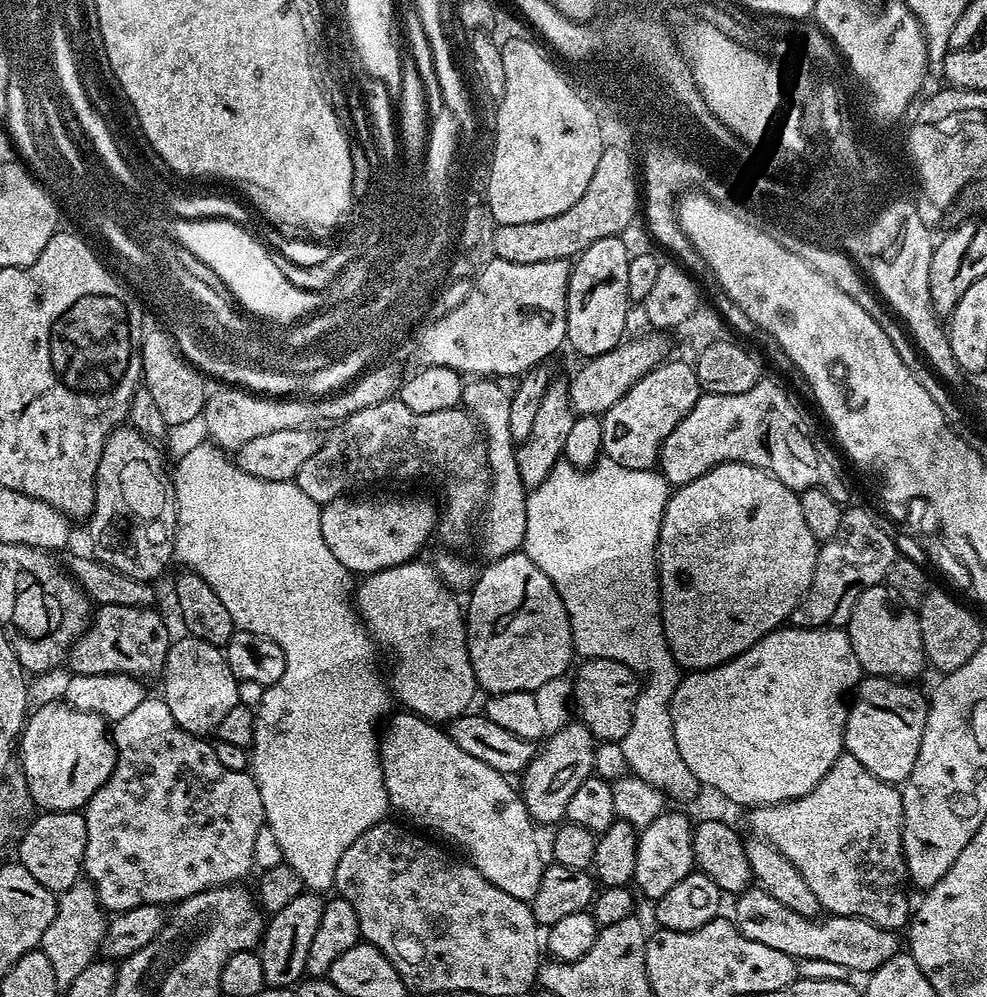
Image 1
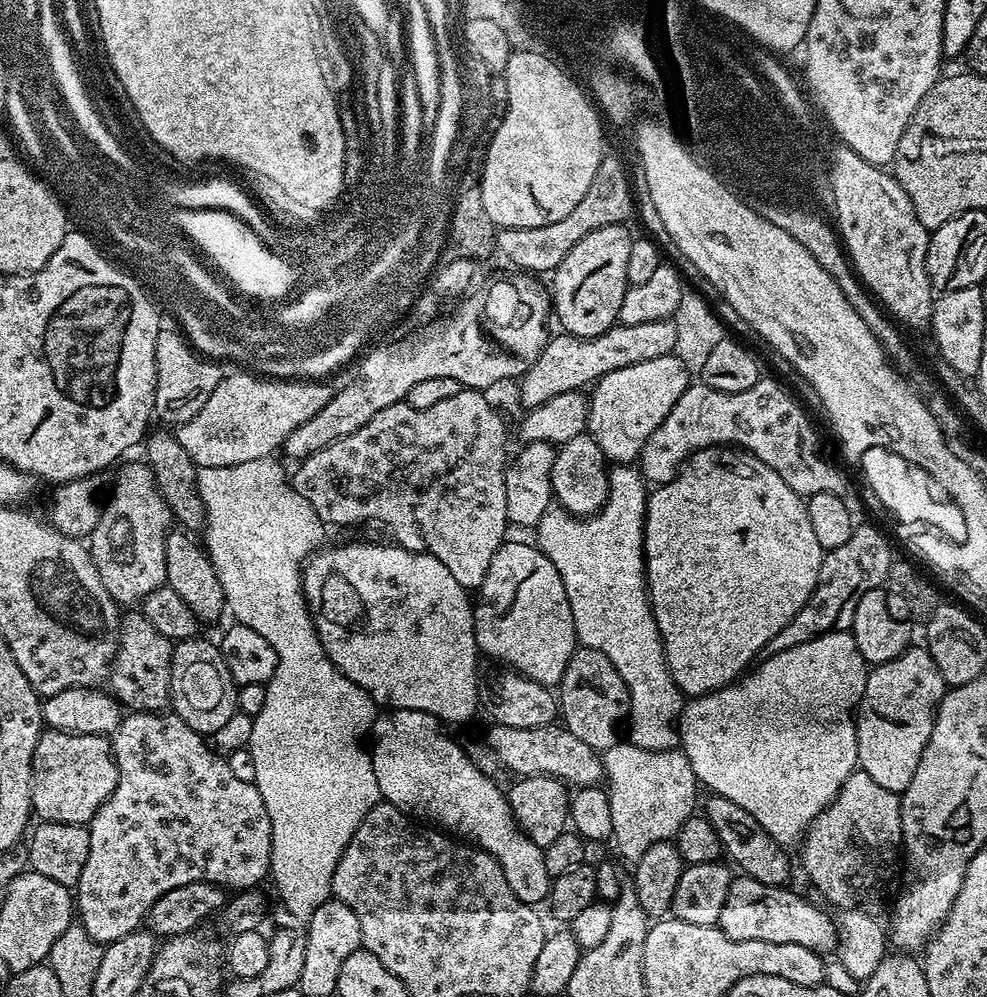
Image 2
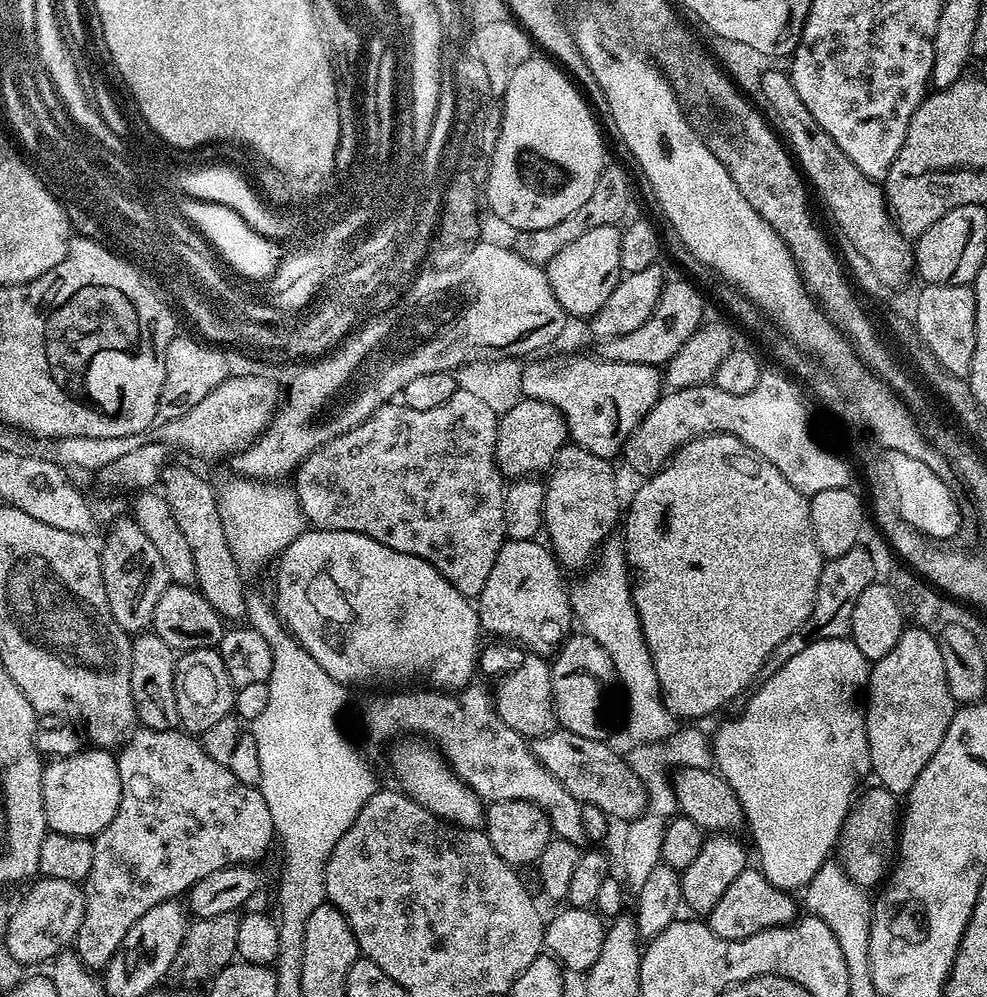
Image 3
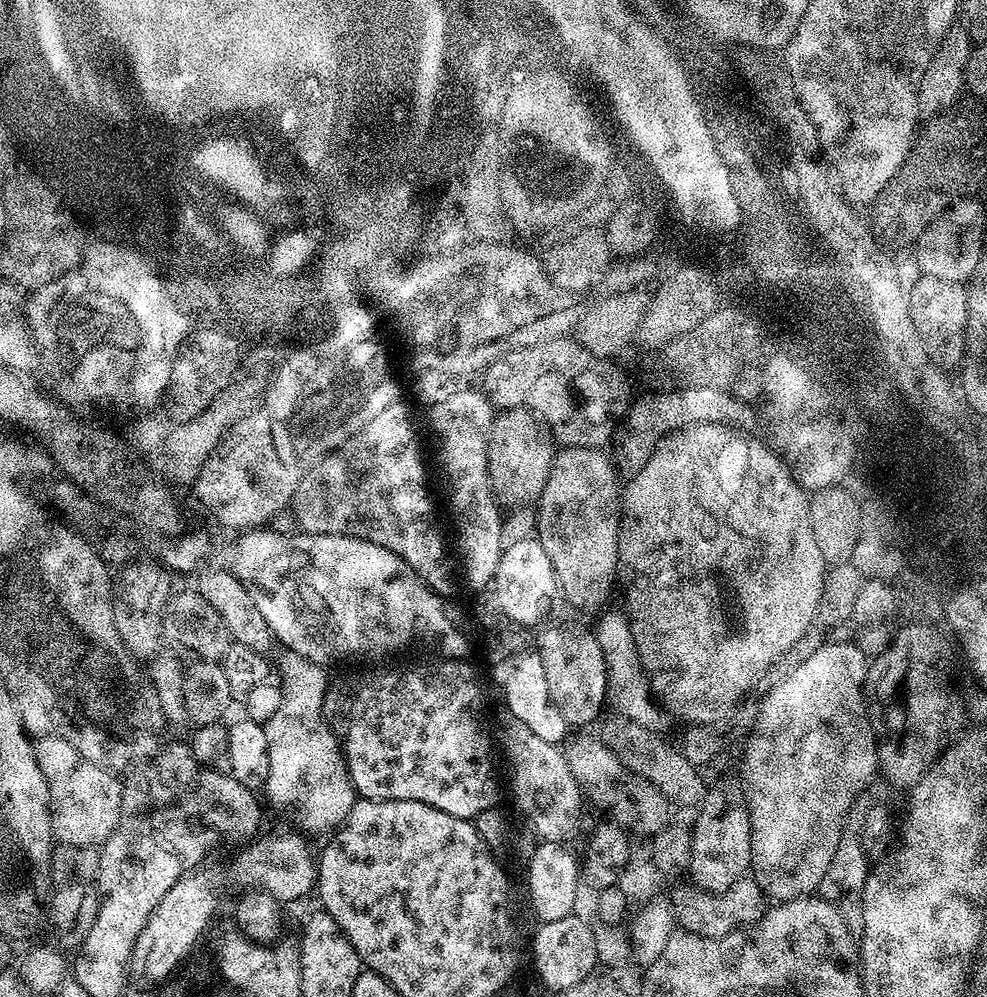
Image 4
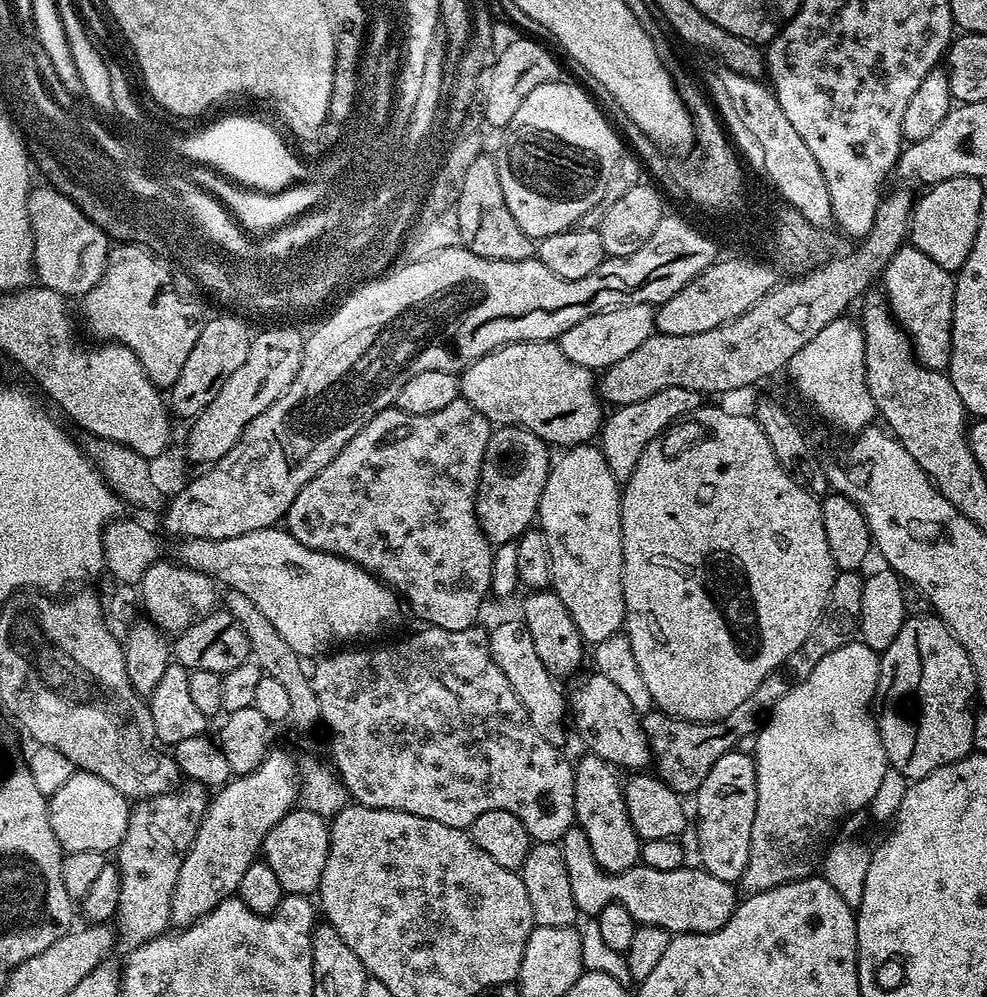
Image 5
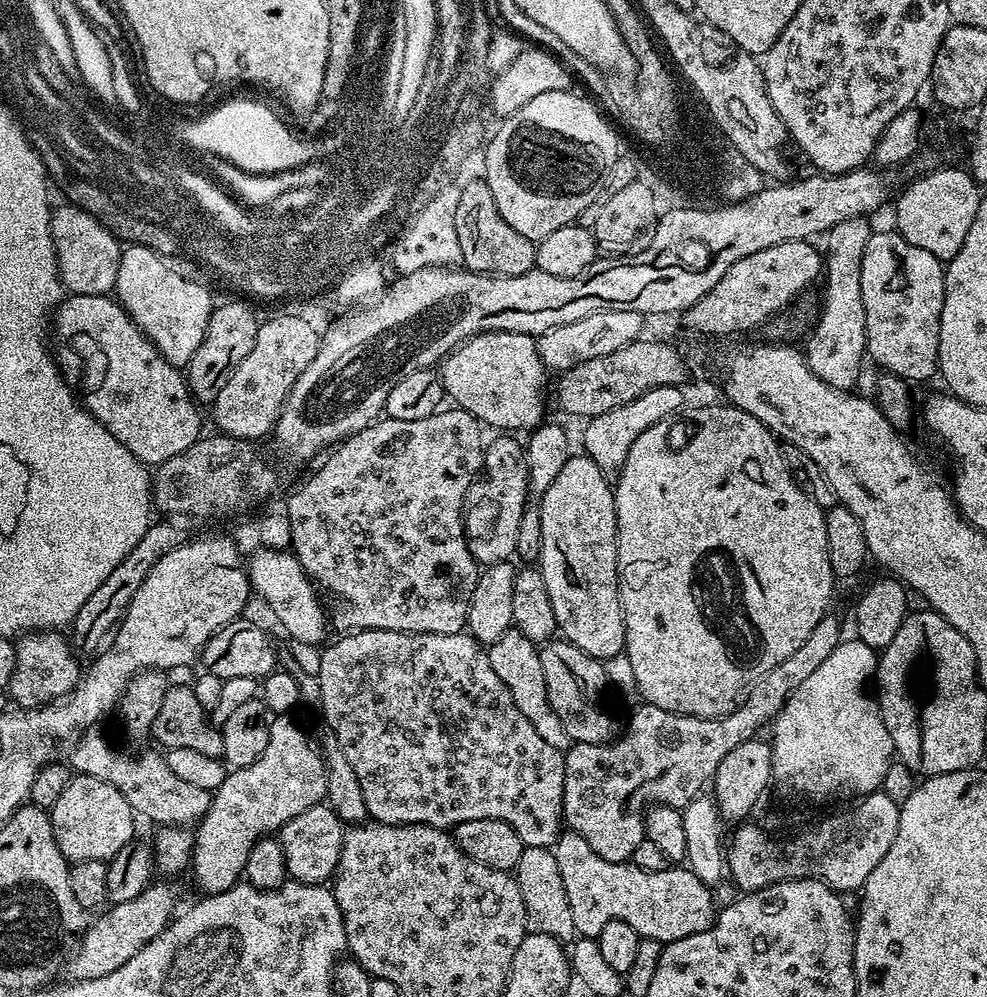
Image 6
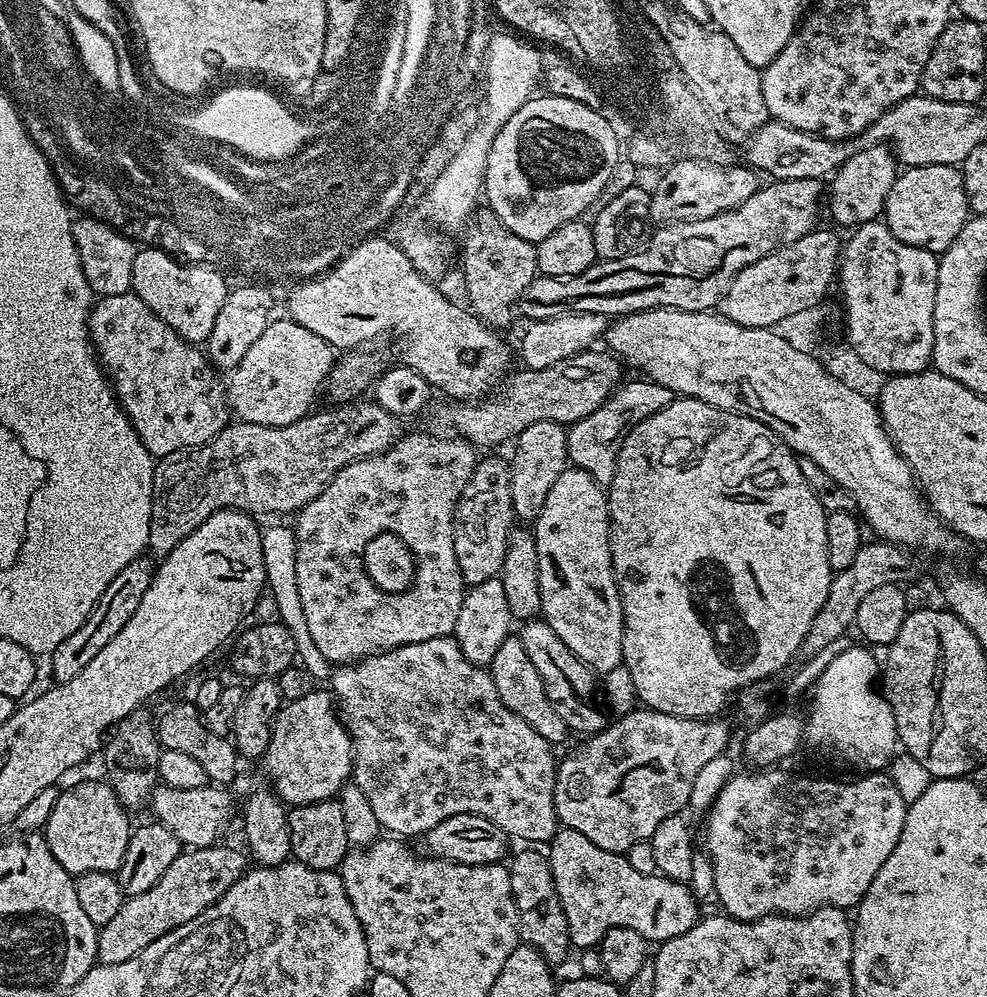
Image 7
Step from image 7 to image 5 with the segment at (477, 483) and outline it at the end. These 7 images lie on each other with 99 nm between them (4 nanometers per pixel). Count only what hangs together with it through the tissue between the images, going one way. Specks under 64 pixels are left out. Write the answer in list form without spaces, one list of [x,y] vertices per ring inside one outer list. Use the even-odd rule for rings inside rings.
[[[500,426],[486,442],[480,485],[476,491],[476,517],[488,543],[497,546],[517,541],[533,527],[540,511],[542,490],[550,467],[549,445],[530,430]]]

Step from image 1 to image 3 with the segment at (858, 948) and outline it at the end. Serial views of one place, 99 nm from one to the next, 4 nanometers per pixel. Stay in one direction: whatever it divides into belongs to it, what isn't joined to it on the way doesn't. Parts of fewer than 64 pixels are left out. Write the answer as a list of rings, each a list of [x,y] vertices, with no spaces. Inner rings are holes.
[[[755,867],[744,869],[738,878],[718,898],[718,906],[706,913],[706,923],[710,931],[723,940],[745,940],[767,928],[781,928],[783,924],[791,924],[797,919],[796,904],[793,893],[783,892],[765,878],[764,873]]]

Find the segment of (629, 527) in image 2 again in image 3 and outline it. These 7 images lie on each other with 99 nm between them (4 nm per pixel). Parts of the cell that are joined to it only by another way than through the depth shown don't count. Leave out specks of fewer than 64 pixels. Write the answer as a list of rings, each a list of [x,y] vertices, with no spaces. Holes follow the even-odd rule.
[[[609,538],[604,541],[595,557],[594,563],[583,573],[584,576],[570,588],[572,614],[577,625],[582,627],[583,635],[594,638],[606,654],[610,654],[610,662],[614,662],[614,670],[619,687],[624,687],[624,700],[628,703],[628,732],[633,741],[642,744],[658,743],[674,735],[678,729],[678,717],[665,706],[664,698],[660,694],[658,674],[654,674],[654,660],[650,658],[650,650],[646,646],[646,638],[642,634],[642,622],[638,618],[638,610],[632,601],[632,581],[628,570],[628,556],[624,552],[624,545],[619,539]]]

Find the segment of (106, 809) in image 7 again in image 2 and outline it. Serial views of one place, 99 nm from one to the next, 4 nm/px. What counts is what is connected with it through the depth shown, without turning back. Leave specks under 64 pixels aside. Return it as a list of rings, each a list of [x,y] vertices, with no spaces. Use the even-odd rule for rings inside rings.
[[[41,731],[32,759],[32,810],[41,821],[87,825],[118,782],[116,757],[107,736]]]

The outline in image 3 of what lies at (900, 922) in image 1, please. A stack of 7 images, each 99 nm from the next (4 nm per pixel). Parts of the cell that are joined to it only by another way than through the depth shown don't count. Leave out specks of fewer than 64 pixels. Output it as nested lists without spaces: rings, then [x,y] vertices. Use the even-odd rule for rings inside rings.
[[[873,786],[863,796],[864,793],[853,803],[851,812],[844,820],[838,844],[840,848],[844,847],[842,867],[845,876],[861,888],[872,890],[889,875],[898,855],[898,800],[879,786]]]

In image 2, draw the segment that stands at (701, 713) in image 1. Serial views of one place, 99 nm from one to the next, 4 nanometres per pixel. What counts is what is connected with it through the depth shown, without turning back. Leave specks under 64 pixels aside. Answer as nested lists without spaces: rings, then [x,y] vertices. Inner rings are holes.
[[[851,631],[827,632],[825,636],[819,636],[810,642],[802,642],[798,646],[790,646],[790,650],[782,650],[782,654],[764,656],[751,671],[741,675],[738,682],[733,682],[725,688],[708,692],[704,696],[693,696],[685,703],[684,711],[681,712],[678,721],[679,747],[682,749],[690,766],[693,767],[697,781],[704,788],[705,786],[708,787],[707,791],[709,793],[722,798],[730,798],[730,802],[734,802],[734,806],[742,806],[742,810],[746,810],[746,814],[754,814],[758,826],[762,830],[766,830],[766,834],[770,834],[770,838],[774,842],[783,846],[789,846],[792,843],[795,845],[803,837],[804,833],[807,832],[813,818],[838,795],[840,787],[846,782],[846,778],[852,772],[857,771],[858,742],[856,741],[855,715],[856,707],[859,706],[862,694],[866,690],[866,678],[869,671],[870,665],[862,658]]]

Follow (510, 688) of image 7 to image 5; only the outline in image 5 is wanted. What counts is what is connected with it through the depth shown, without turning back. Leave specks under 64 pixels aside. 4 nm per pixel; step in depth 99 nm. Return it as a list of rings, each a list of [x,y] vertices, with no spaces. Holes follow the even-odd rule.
[[[523,619],[504,620],[496,624],[488,632],[488,645],[490,654],[506,674],[506,682],[518,694],[534,730],[546,738],[546,742],[560,746],[564,740],[564,724],[566,728],[566,696],[560,693],[557,677],[542,666],[542,658],[538,658],[538,650],[534,650],[534,638],[530,638],[530,630],[526,630]]]

